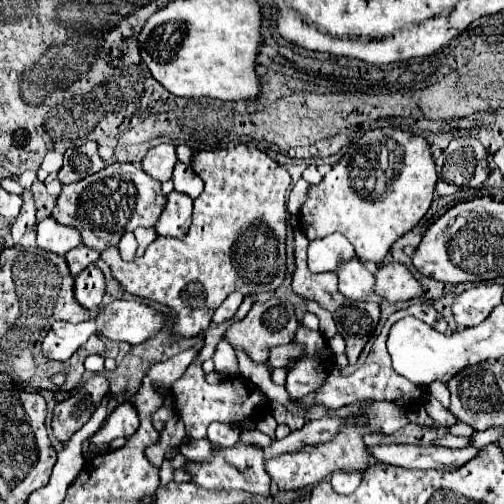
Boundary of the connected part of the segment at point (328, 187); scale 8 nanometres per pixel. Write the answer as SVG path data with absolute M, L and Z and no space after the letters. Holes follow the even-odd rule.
M371 129L361 137L353 139L345 149L343 157L333 165L333 169L323 177L319 185L311 185L307 191L307 199L299 213L299 227L307 235L309 241L331 233L343 233L351 239L355 253L361 261L381 263L393 243L411 231L427 213L433 199L433 189L437 183L435 163L429 153L429 143L413 133L405 133L401 129ZM351 165L363 165L363 189L355 189L355 181L351 179Z

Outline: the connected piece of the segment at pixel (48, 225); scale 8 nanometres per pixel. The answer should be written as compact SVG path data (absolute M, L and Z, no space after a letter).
M47 217L37 225L37 245L57 255L65 255L83 245L83 239L73 225L61 225L53 217Z

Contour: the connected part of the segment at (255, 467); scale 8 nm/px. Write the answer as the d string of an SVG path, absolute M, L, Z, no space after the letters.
M187 439L179 445L187 463L183 469L191 481L205 489L245 489L249 493L269 493L271 477L265 471L263 449L251 443L235 443L233 447L213 447L209 439Z

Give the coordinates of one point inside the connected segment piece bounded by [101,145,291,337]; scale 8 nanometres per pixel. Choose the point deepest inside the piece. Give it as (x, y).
(236, 242)

